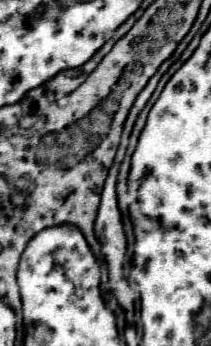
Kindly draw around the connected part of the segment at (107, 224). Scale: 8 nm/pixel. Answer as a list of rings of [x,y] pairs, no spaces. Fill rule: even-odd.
[[[152,79],[138,95],[138,99],[134,101],[134,107],[130,109],[130,115],[126,119],[126,127],[122,131],[122,141],[120,141],[120,147],[118,147],[118,153],[116,153],[116,159],[110,167],[110,173],[108,173],[108,179],[104,183],[104,189],[102,189],[102,201],[100,201],[100,207],[98,207],[98,217],[96,217],[96,237],[98,241],[102,243],[102,253],[106,255],[106,265],[108,265],[108,287],[112,289],[112,293],[116,295],[116,299],[120,301],[122,309],[124,309],[126,322],[131,325],[134,321],[134,293],[126,281],[126,275],[124,275],[124,255],[126,255],[126,235],[124,235],[124,227],[122,227],[122,217],[120,217],[120,209],[118,209],[118,199],[116,199],[116,175],[118,175],[118,167],[124,159],[124,153],[126,153],[126,147],[128,147],[128,137],[130,137],[130,131],[132,131],[132,125],[138,117],[138,113],[142,111],[142,107],[146,105],[146,101],[150,99],[150,95],[154,93],[156,89],[156,79]]]

